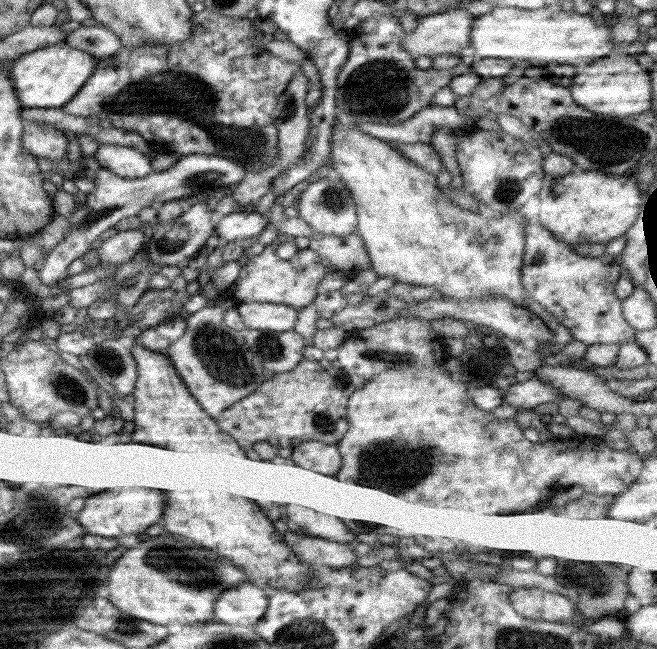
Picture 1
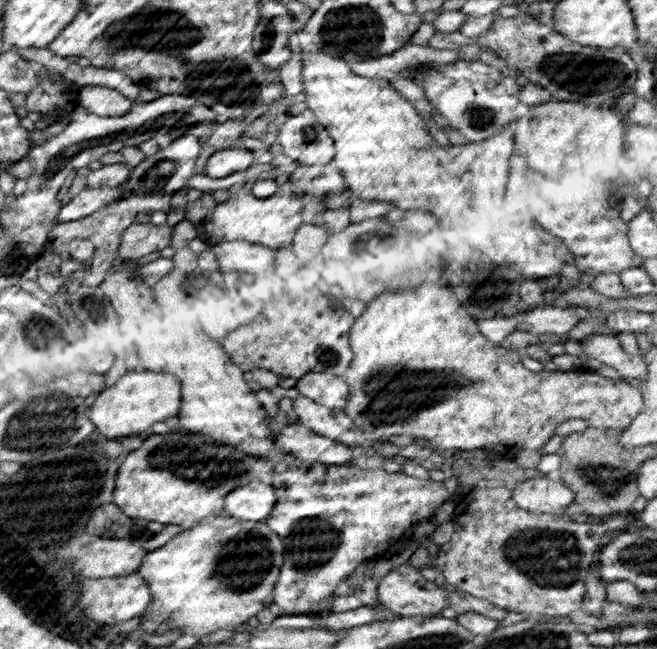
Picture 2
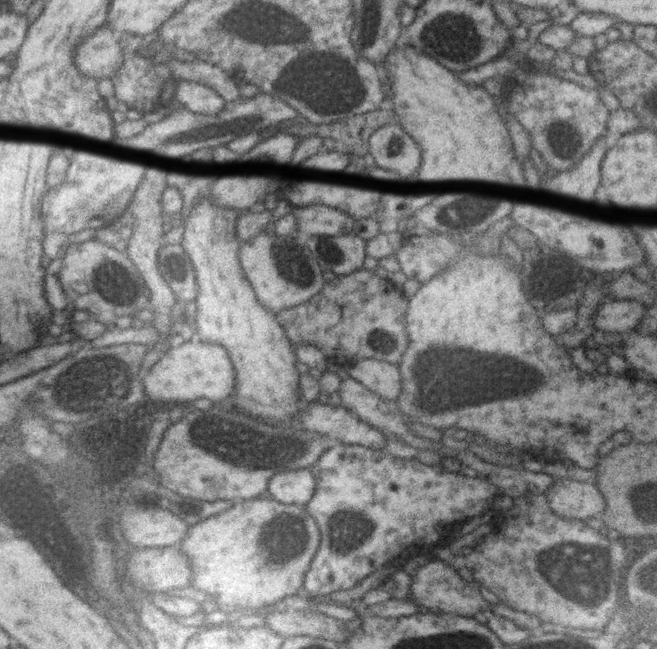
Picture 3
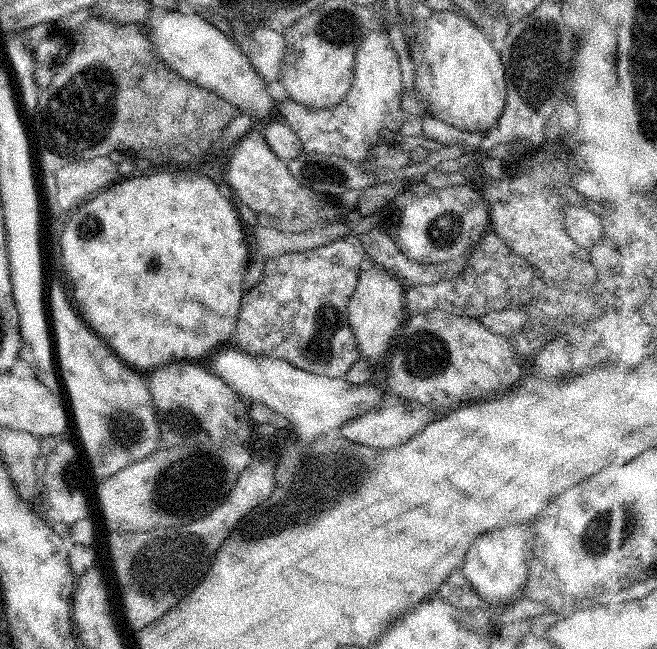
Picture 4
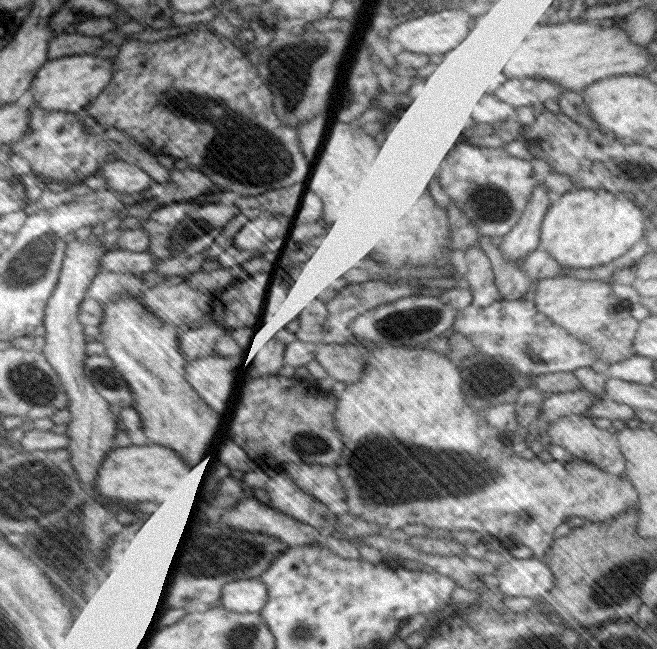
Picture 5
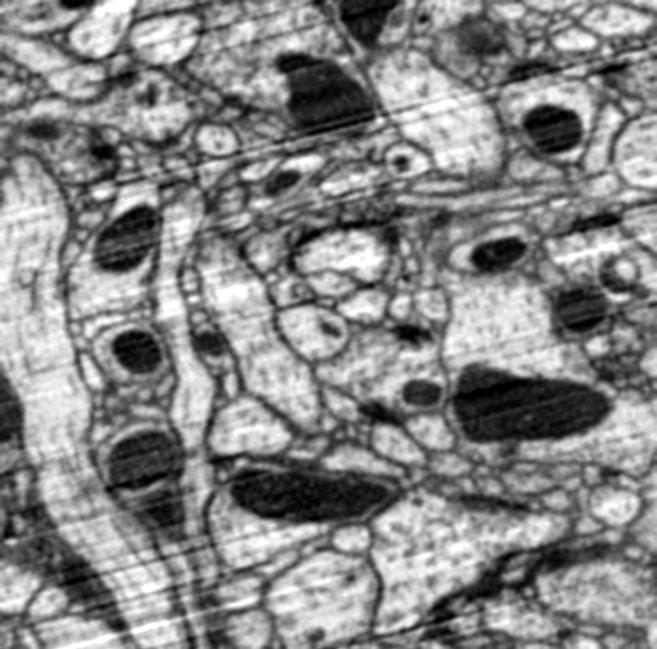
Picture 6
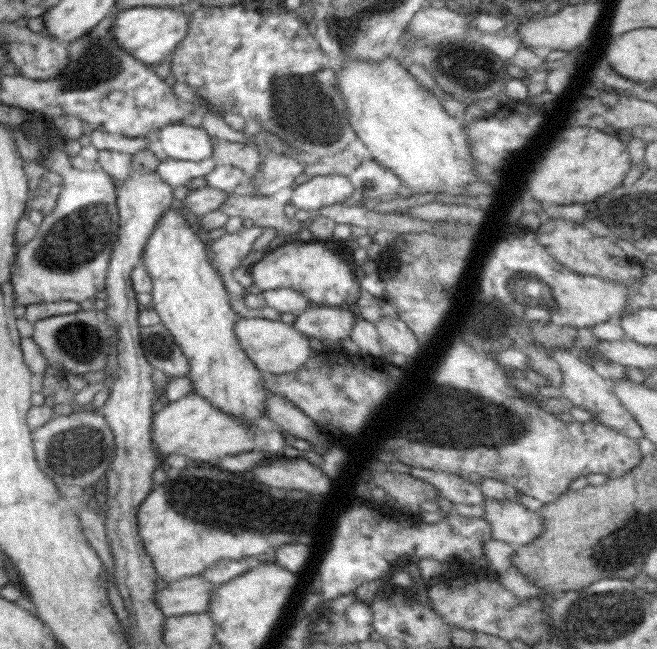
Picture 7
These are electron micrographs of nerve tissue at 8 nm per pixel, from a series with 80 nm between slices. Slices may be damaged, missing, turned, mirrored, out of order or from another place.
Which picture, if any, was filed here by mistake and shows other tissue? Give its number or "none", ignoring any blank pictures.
4

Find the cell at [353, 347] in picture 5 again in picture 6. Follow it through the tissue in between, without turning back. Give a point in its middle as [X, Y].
[433, 303]

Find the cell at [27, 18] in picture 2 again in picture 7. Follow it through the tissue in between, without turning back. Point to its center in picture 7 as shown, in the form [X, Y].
[148, 34]

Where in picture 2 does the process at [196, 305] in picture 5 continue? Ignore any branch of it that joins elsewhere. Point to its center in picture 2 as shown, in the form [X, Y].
[141, 238]

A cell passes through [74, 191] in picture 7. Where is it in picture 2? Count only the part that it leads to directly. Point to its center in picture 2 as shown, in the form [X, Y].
[15, 239]

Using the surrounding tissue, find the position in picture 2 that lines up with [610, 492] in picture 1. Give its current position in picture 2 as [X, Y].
[612, 423]

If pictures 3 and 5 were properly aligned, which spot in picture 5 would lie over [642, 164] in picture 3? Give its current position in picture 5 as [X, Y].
[582, 222]

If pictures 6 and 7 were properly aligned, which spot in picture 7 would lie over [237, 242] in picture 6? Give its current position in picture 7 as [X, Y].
[198, 246]

